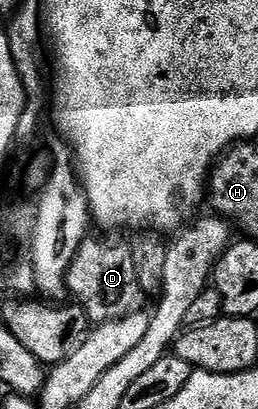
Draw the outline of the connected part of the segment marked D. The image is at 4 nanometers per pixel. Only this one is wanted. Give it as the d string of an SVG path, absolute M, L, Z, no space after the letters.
M87 237L81 242L75 261L71 261L68 294L77 298L74 299L76 306L85 312L90 324L126 319L131 313L142 310L147 302L145 290L139 285L139 277L135 273L132 250L126 244L124 247L121 243L104 243L93 238Z

